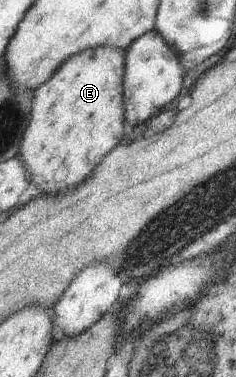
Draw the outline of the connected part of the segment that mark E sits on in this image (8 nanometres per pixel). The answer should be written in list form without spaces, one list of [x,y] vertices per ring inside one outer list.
[[[120,47],[90,48],[66,58],[58,70],[36,90],[33,90],[30,118],[22,132],[21,144],[18,146],[17,159],[22,162],[28,185],[37,191],[35,199],[46,198],[50,194],[68,194],[80,188],[92,170],[102,162],[102,157],[114,148],[123,134],[128,130],[124,122],[122,104],[122,76],[124,74],[124,50]]]

